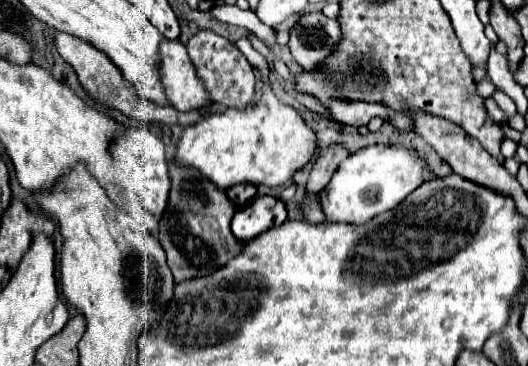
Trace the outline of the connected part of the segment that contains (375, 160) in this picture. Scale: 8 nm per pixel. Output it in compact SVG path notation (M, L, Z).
M373 144L357 150L347 156L337 172L333 174L329 186L321 192L319 204L329 222L347 222L347 224L365 224L381 212L393 210L401 204L417 186L421 186L429 168L425 156L403 144Z

